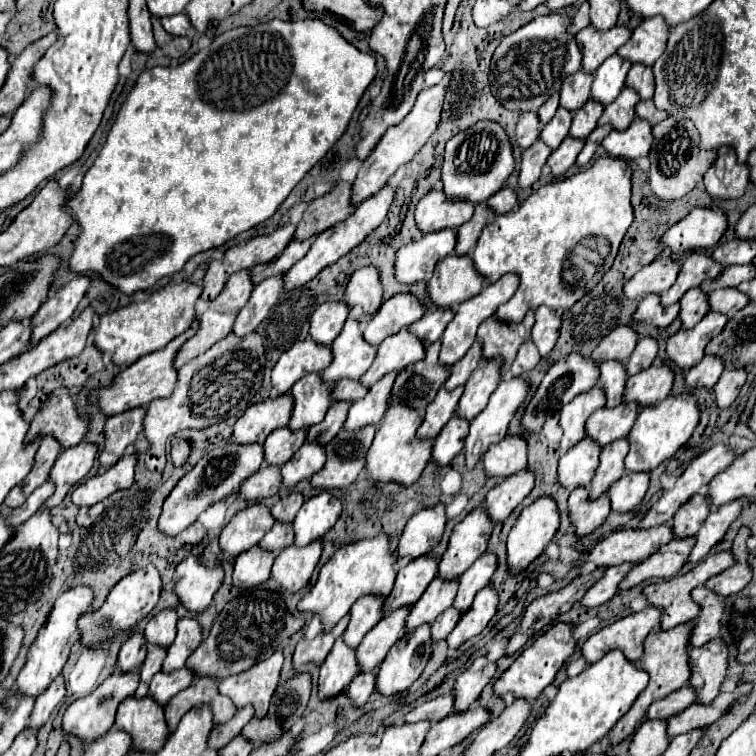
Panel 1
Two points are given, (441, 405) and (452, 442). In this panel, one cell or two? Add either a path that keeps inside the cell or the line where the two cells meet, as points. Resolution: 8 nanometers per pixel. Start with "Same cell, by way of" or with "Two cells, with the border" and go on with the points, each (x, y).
Two cells, with the border (433, 439), (436, 438), (438, 434), (440, 434), (442, 428), (444, 428), (444, 426), (450, 421), (450, 418), (453, 417)

